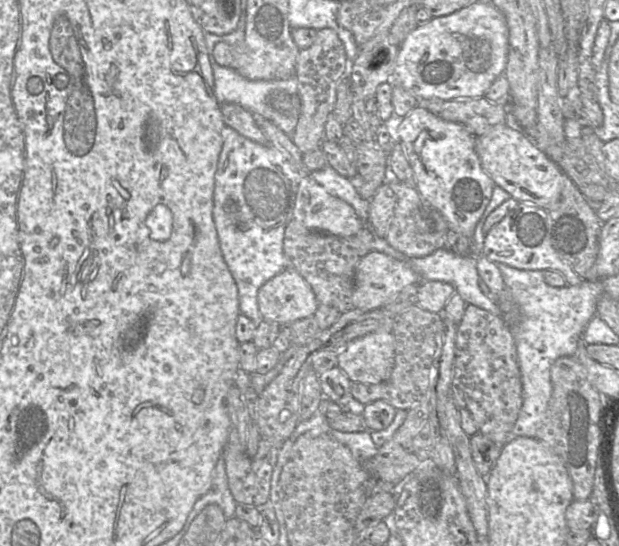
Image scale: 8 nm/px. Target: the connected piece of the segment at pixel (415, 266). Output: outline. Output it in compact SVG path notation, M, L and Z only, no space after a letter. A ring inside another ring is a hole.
M481 218L479 220L474 235L470 239L471 253L467 256L459 256L454 254L447 248L441 248L425 257L410 258L402 254L401 252L378 246L375 240L376 235L372 230L370 230L373 235L373 250L387 254L399 261L406 263L420 277L421 281L440 281L448 283L454 287L455 291L467 304L472 304L481 309L487 310L494 315L501 316L501 310L497 301L493 297L485 295L478 285L478 282L482 281L482 279L478 275L476 261L478 257L482 256L485 238L483 234L483 225L485 220L486 218Z

